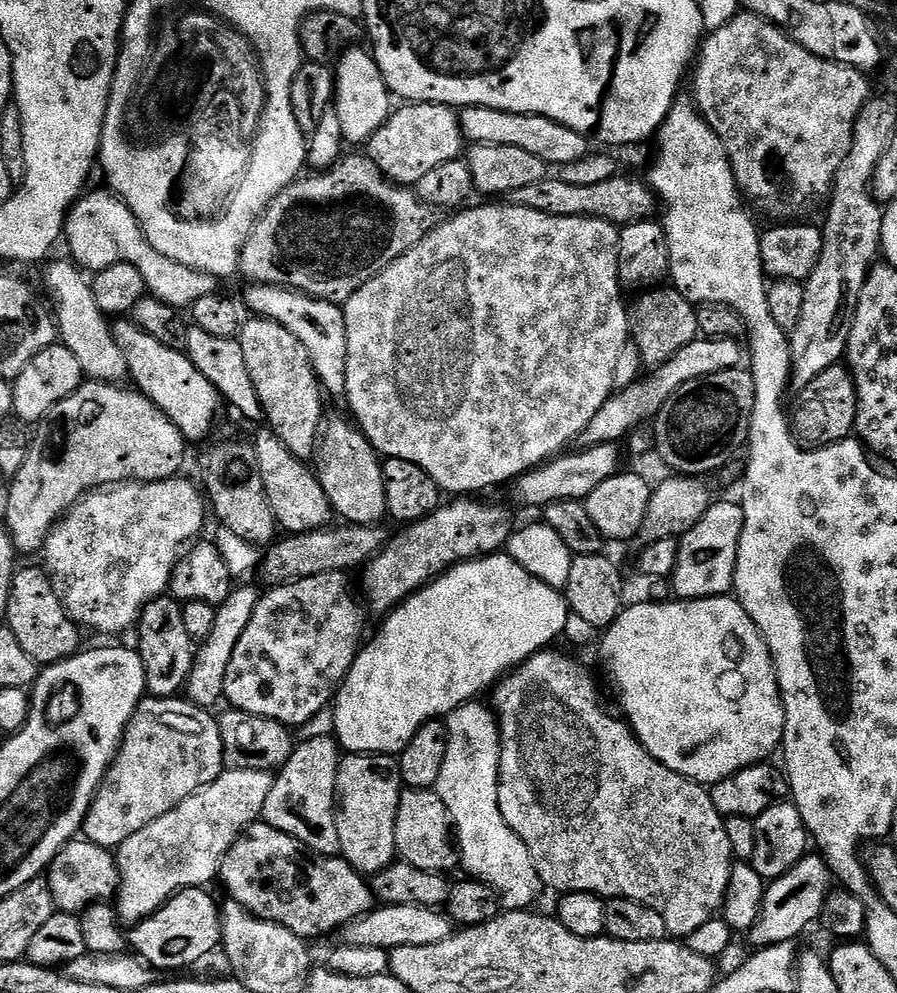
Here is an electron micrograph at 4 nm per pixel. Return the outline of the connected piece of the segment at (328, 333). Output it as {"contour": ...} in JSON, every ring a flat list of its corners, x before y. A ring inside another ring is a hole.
{"contour":[[248,284,245,289,243,307,248,307,253,317,265,316,286,326,286,330,290,330,290,334,294,334,294,338,306,346,306,354,310,354,310,362,320,380,321,389,329,397,343,397,346,390,346,322,343,307,273,284]]}

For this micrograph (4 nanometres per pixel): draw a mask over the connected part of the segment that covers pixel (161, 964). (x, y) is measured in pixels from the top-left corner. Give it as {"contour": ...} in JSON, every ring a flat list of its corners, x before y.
{"contour":[[184,888,171,896,154,914,139,924,131,925,130,948,153,969,165,968,172,974,175,968,188,968,204,960,220,943,221,905,204,888]]}

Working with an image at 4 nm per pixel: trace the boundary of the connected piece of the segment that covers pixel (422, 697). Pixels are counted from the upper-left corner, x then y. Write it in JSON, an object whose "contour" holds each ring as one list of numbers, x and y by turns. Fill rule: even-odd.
{"contour":[[493,554,481,556,474,560,466,560,455,568,449,568,441,576,428,581,424,587,419,588,412,596,407,596,398,607,383,617,384,625,376,632,376,637,372,641,361,647,360,653,356,656,356,661,350,666,343,684,340,685,339,692,336,693,333,714,333,726,335,728,335,739,345,753,353,752,375,752,377,754,399,754,404,747,414,738,414,734,428,720,438,720,447,717,458,706,475,701,484,691,487,693,501,678,508,675,512,669,520,664,525,664,536,652,543,652,557,639,564,635,566,618,569,614,568,601,563,591,551,588,546,582,532,577,518,562,511,559,508,554]]}

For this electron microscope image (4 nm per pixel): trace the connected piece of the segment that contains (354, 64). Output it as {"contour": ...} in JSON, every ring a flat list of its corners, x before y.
{"contour":[[352,46,339,57,334,68,336,95,334,107,342,122,342,134,349,145,363,145,388,121,390,93,371,51]]}

